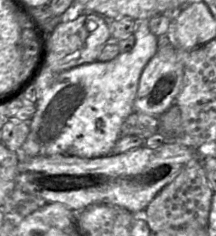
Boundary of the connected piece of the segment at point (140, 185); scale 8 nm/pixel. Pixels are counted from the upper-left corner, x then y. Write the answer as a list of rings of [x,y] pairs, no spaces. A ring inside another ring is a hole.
[[[167,141],[157,148],[149,148],[144,145],[124,153],[109,154],[96,158],[82,158],[68,154],[22,158],[20,154],[16,186],[38,201],[45,203],[59,202],[75,213],[81,212],[92,205],[105,204],[126,209],[135,218],[140,218],[144,216],[145,208],[161,189],[170,183],[187,163],[199,157],[200,155],[196,148],[174,141]]]

